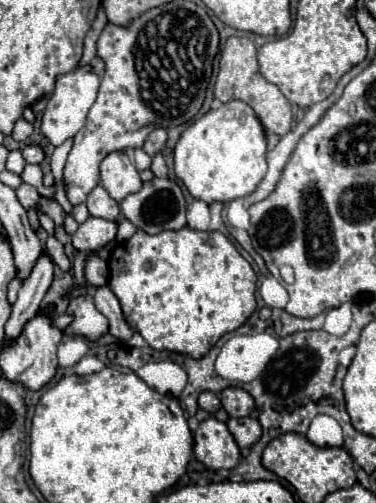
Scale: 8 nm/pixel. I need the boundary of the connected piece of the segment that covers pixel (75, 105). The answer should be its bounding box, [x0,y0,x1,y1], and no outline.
[42,66,98,146]

